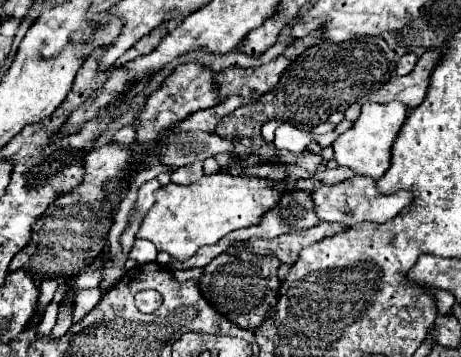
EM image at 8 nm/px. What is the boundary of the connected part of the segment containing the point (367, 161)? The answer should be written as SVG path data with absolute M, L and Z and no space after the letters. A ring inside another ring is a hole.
M366 102L362 106L362 112L360 112L358 120L354 122L354 126L350 130L346 130L344 134L340 134L336 138L336 142L332 144L334 160L340 166L348 166L356 174L368 174L378 180L390 166L390 148L392 148L392 142L400 130L400 126L404 124L406 116L408 116L408 106L404 106L400 102L390 102L390 104Z

